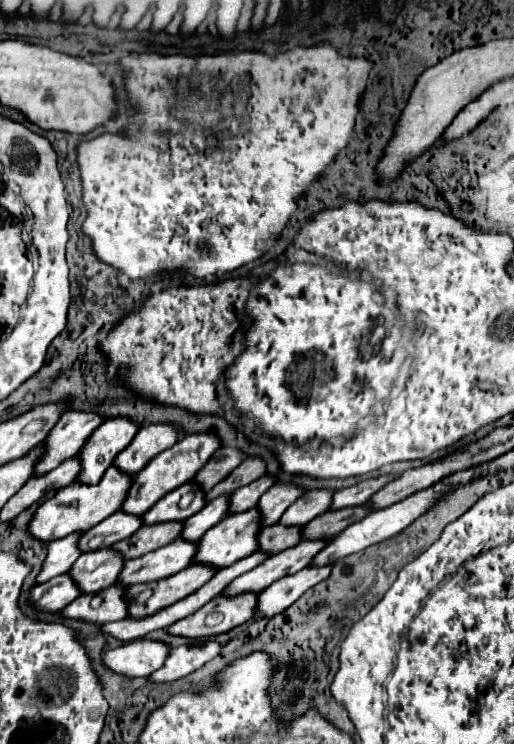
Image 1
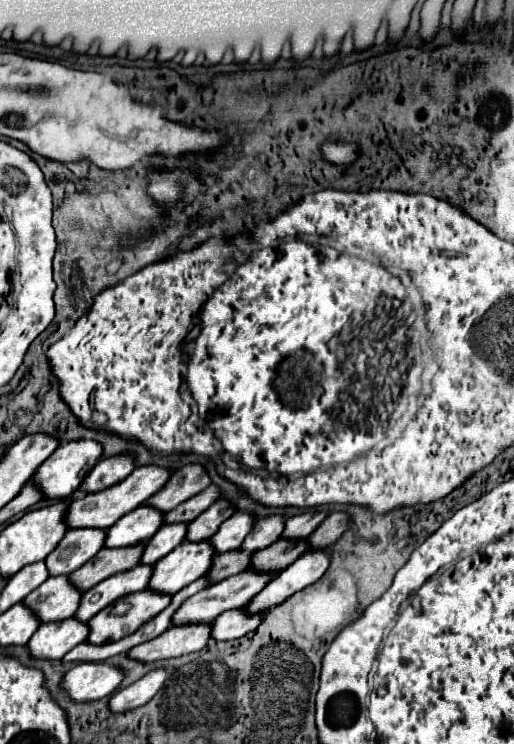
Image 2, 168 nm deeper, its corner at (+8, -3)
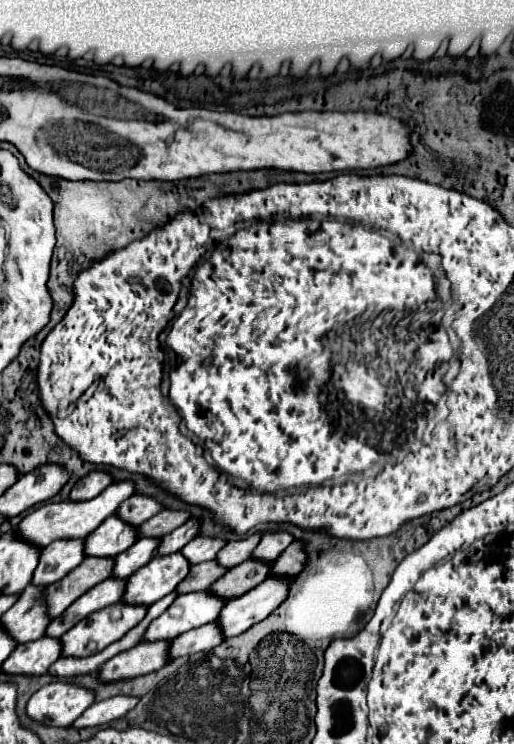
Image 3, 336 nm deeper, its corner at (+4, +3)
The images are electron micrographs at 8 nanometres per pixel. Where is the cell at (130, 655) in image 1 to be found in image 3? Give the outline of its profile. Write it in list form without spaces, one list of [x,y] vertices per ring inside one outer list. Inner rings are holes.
[[[55,679],[41,687],[27,703],[27,715],[35,721],[43,721],[47,725],[71,725],[89,705],[95,703],[95,691],[67,679]]]

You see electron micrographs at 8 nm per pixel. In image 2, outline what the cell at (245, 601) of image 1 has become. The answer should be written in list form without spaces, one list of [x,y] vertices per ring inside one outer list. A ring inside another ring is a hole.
[[[183,625],[183,627],[169,627],[159,637],[133,647],[127,657],[139,663],[153,663],[161,659],[181,657],[193,651],[201,651],[207,645],[207,631],[209,625]]]

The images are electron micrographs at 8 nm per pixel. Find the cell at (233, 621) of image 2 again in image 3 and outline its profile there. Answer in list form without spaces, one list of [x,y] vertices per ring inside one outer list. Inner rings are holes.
[[[207,623],[203,627],[197,627],[197,629],[191,629],[179,637],[173,639],[171,643],[171,657],[181,657],[181,655],[191,655],[191,653],[197,653],[197,651],[207,651],[207,649],[213,649],[215,645],[219,645],[223,639],[221,639],[221,633],[219,633],[219,625],[213,623]]]

